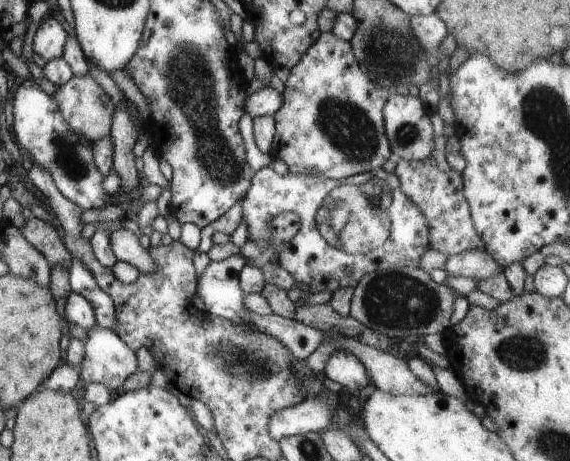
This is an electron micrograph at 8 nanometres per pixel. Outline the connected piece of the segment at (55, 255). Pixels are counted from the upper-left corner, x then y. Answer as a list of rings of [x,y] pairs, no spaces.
[[[36,217],[25,220],[21,232],[23,232],[25,240],[43,254],[50,267],[60,265],[67,270],[71,267],[71,254],[61,241],[59,232],[49,222]]]

